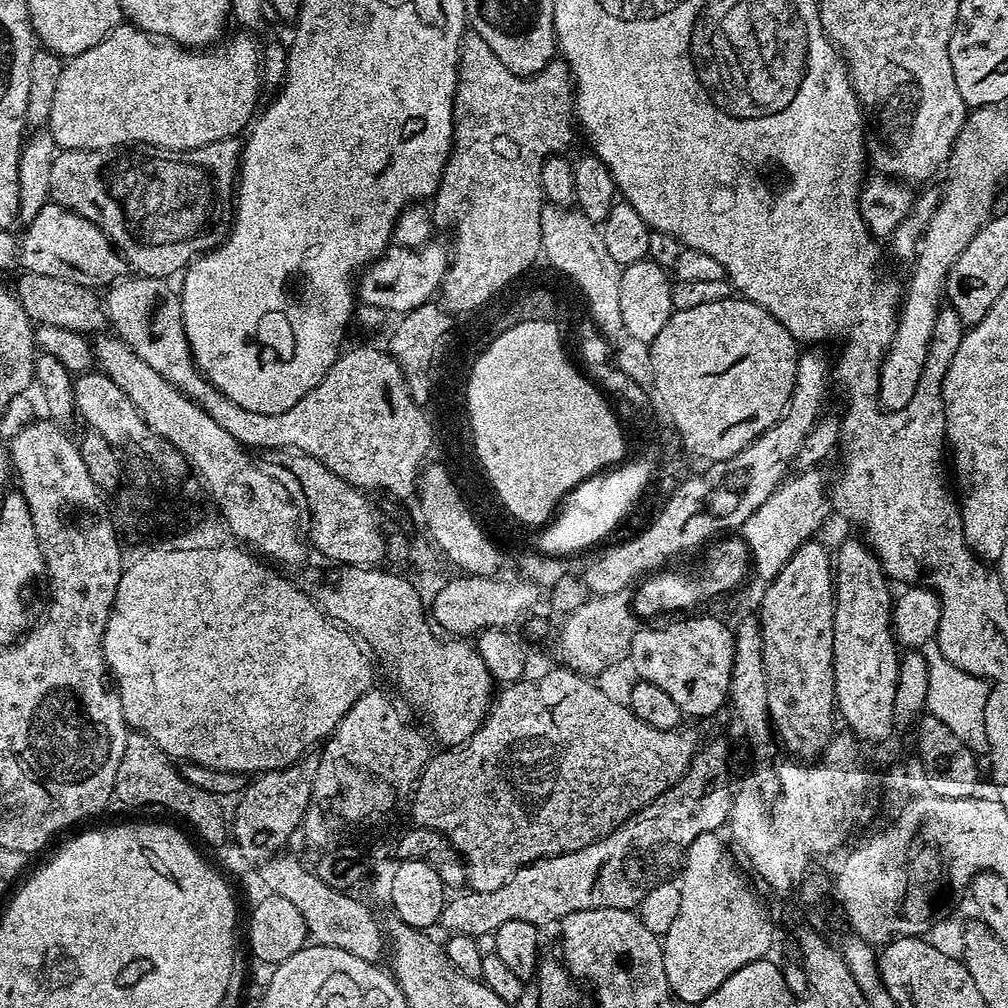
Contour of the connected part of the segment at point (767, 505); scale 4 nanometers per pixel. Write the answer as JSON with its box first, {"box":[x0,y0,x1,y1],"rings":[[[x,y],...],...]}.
{"box":[738,467,830,582],"rings":[[[815,467],[789,475],[738,529],[749,548],[754,576],[756,574],[760,582],[774,579],[782,566],[786,566],[788,559],[796,553],[798,546],[813,539],[817,535],[816,531],[823,526],[824,519],[830,516],[830,496],[820,471],[819,467]]]}

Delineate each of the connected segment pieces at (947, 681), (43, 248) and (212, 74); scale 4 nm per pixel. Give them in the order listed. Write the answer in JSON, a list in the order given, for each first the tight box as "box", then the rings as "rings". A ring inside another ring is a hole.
[{"box":[920,639,990,756],"rings":[[[935,639],[924,643],[920,650],[928,664],[927,702],[929,715],[938,718],[944,726],[953,731],[954,736],[963,742],[977,756],[987,753],[988,739],[985,730],[986,698],[990,691],[989,683],[979,676],[966,674],[950,662],[946,662],[941,648]]]},{"box":[20,203,126,290],"rings":[[[47,203],[38,211],[38,216],[23,229],[24,237],[20,240],[20,268],[34,274],[47,274],[50,278],[62,278],[66,282],[81,284],[93,290],[107,289],[108,285],[124,279],[126,265],[120,251],[112,244],[98,226],[94,226],[77,212],[63,208],[61,204]]]},{"box":[46,22,262,152],"rings":[[[121,22],[117,28],[110,30],[110,34],[105,40],[98,42],[98,46],[90,46],[90,50],[71,57],[65,63],[62,78],[58,78],[58,86],[54,90],[54,102],[50,102],[50,118],[46,130],[53,136],[57,149],[73,148],[74,150],[86,150],[87,152],[102,150],[103,148],[119,149],[121,146],[139,146],[142,144],[150,144],[154,148],[170,152],[189,152],[198,146],[206,146],[219,140],[239,137],[241,135],[239,132],[242,131],[241,133],[243,133],[253,123],[254,117],[257,115],[258,107],[256,108],[256,103],[260,100],[260,88],[262,89],[262,77],[260,75],[261,49],[258,44],[255,44],[257,41],[251,35],[239,35],[232,37],[229,35],[227,39],[215,46],[209,46],[203,50],[193,50],[177,46],[163,38],[154,37],[140,28],[136,28],[133,24]]]}]

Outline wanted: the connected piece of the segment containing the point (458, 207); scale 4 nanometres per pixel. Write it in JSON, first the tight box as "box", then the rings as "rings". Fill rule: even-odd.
{"box":[430,30,576,314],"rings":[[[471,30],[465,31],[464,37],[460,40],[460,61],[456,67],[456,93],[452,99],[452,152],[444,164],[444,173],[440,175],[440,185],[436,187],[436,195],[430,200],[433,225],[437,229],[449,228],[452,231],[448,269],[438,291],[439,299],[449,313],[462,314],[473,304],[480,303],[490,292],[499,288],[504,280],[508,280],[509,276],[515,276],[516,272],[519,272],[528,264],[529,260],[532,260],[533,253],[536,252],[537,232],[539,232],[537,220],[541,220],[542,210],[546,205],[542,186],[543,164],[547,162],[549,156],[559,156],[568,152],[566,150],[572,144],[575,115],[576,93],[572,82],[572,71],[562,58],[553,58],[538,74],[519,76],[506,70],[506,66],[502,66],[502,62],[498,62],[498,54],[494,54],[494,50],[490,50],[490,46],[486,46],[485,40],[479,34]]]}

